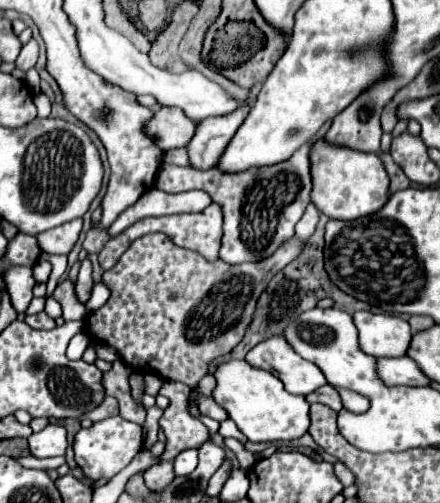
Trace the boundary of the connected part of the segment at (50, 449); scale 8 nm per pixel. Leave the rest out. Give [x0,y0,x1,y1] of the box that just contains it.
[29,425,69,459]

